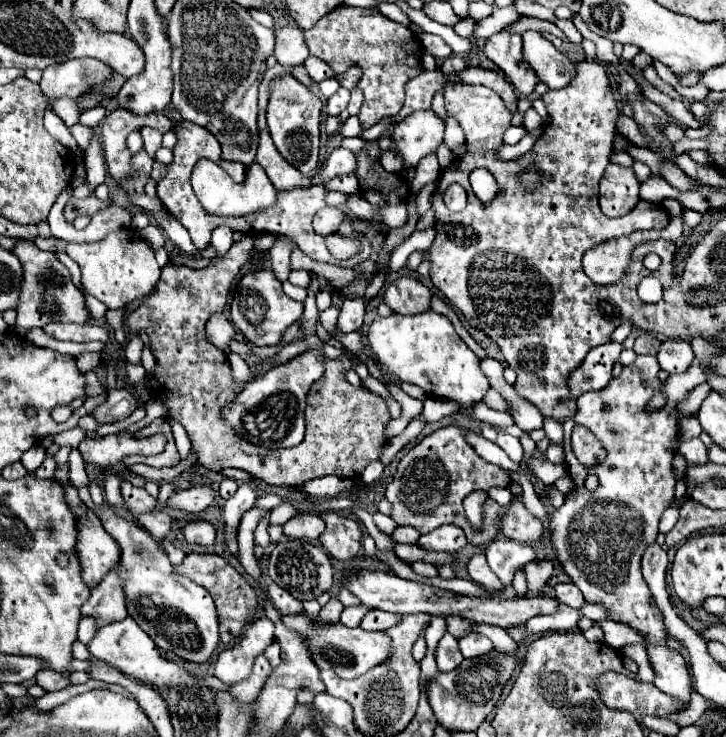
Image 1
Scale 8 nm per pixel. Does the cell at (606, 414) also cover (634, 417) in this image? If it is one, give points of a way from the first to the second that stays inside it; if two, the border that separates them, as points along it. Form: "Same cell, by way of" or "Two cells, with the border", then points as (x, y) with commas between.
Same cell, by way of (620, 416)

